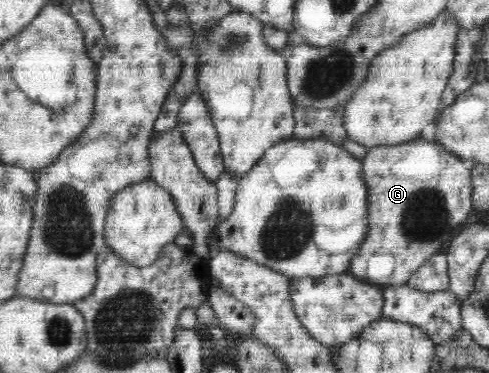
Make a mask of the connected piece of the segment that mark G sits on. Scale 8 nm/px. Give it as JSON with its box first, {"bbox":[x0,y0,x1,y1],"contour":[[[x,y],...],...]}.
{"bbox":[347,137,473,289],"contour":[[[419,137],[416,140],[411,140],[400,144],[381,144],[380,146],[368,148],[367,153],[362,160],[362,168],[363,180],[365,180],[365,184],[367,184],[367,200],[369,200],[369,205],[367,205],[369,231],[367,231],[367,237],[365,237],[365,241],[361,243],[361,247],[359,247],[357,255],[351,259],[351,265],[349,265],[347,273],[369,284],[377,285],[382,289],[391,286],[403,285],[413,275],[413,272],[417,271],[417,268],[421,267],[421,265],[423,265],[423,263],[425,263],[429,257],[431,257],[433,254],[443,252],[445,245],[450,243],[449,241],[451,241],[451,239],[453,239],[453,237],[459,233],[457,229],[461,227],[461,223],[463,223],[463,221],[469,217],[469,213],[471,213],[471,210],[473,209],[471,199],[471,162],[455,157],[455,155],[449,153],[444,147],[441,147],[439,143],[435,142],[434,140],[424,140],[423,138]]]}

